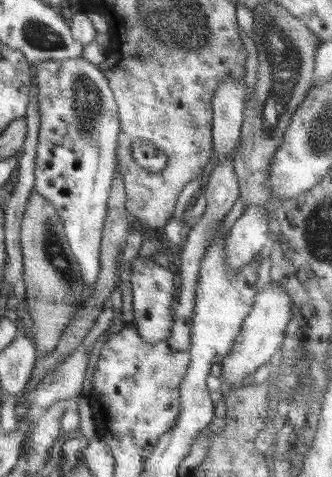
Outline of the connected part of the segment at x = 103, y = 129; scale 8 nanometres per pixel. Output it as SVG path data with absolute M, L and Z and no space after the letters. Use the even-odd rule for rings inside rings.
M81 57L65 60L48 60L33 67L37 79L37 107L39 124L34 166L35 191L42 194L65 222L66 237L81 267L85 288L93 287L100 269L100 252L103 227L107 216L107 201L117 169L121 121L118 106L108 80L98 69Z

